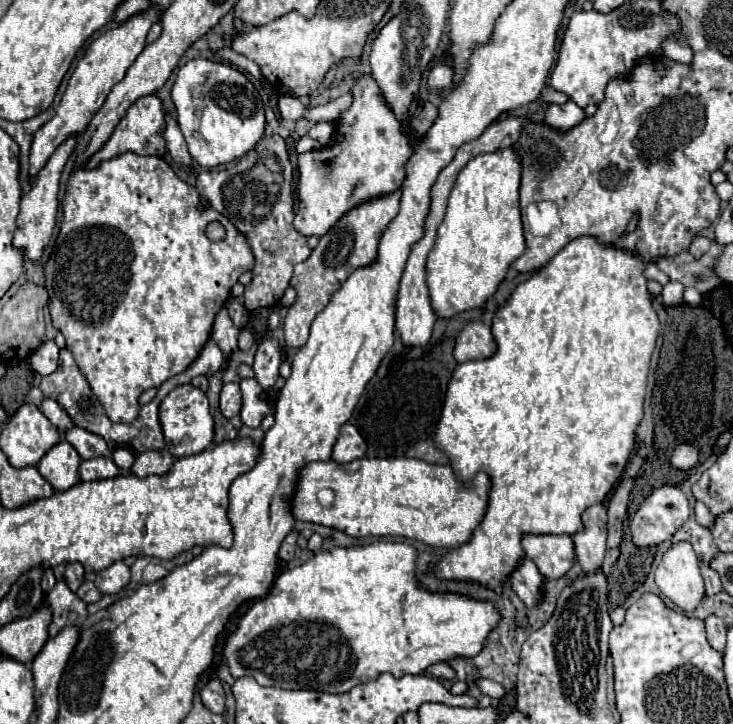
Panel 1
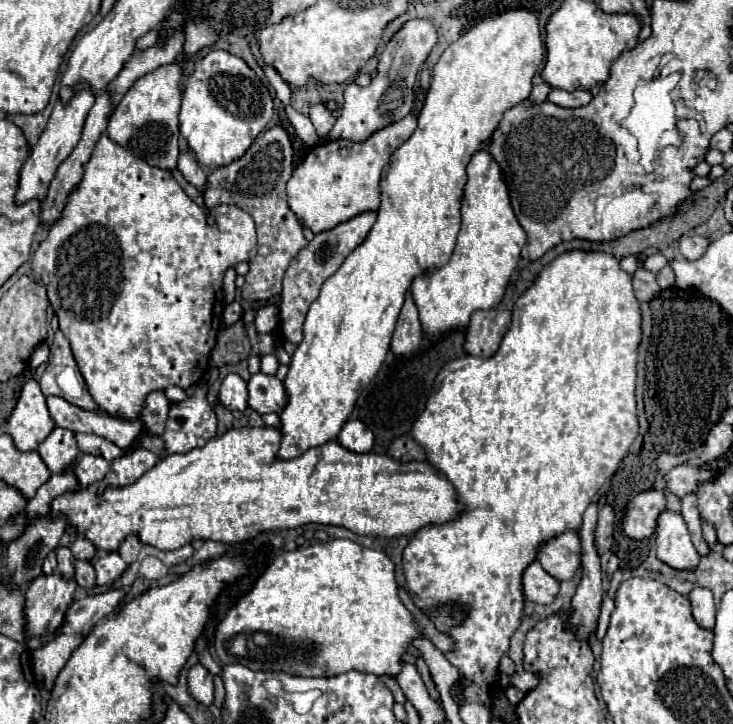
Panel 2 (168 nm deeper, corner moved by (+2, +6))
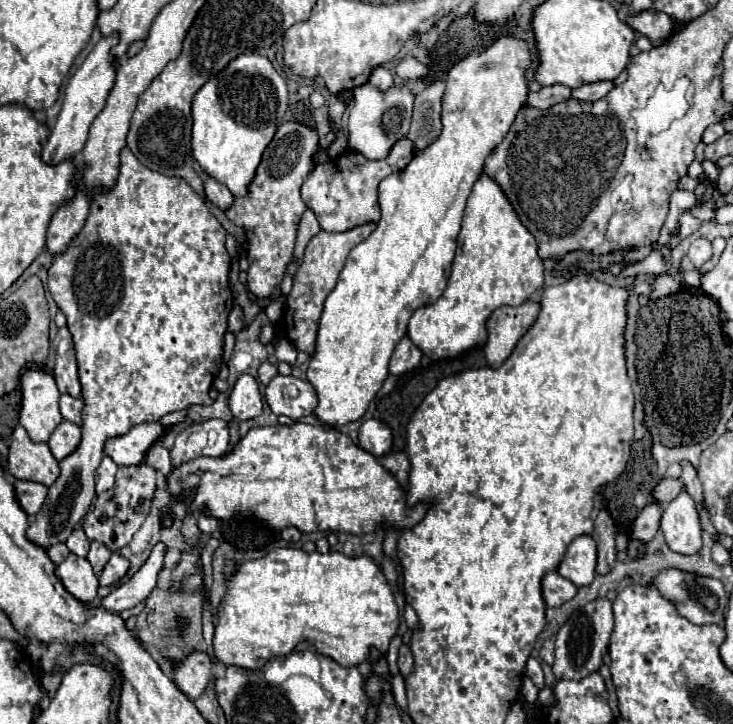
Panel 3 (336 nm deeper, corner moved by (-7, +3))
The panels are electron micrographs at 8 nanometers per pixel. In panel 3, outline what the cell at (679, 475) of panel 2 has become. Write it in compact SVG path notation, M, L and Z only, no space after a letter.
M663 479L655 489L653 495L657 501L673 501L681 491L683 491L683 481L681 479Z

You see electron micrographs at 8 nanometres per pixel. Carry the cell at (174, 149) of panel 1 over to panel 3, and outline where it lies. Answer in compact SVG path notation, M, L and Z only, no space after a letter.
M207 177L207 179L205 179L203 189L205 189L207 199L209 199L213 205L217 205L219 209L227 209L227 207L231 205L231 201L233 201L231 191L229 191L223 183L219 183L217 179L213 179L213 177Z

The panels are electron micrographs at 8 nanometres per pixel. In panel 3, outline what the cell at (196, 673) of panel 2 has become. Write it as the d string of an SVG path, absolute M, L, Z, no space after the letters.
M195 651L179 667L173 669L173 675L175 675L179 689L191 701L195 701L197 697L201 697L205 693L205 689L211 681L211 661L209 661L207 653Z

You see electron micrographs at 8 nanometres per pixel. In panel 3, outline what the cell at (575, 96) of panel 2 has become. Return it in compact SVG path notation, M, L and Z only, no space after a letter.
M599 81L599 83L591 83L591 85L581 85L577 87L571 97L577 101L599 101L603 99L609 91L613 89L611 81Z

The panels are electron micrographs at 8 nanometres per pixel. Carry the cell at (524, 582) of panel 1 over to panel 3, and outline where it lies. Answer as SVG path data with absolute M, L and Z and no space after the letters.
M549 571L543 577L541 589L543 589L545 605L549 605L549 607L559 607L559 605L567 603L569 599L573 599L573 595L577 593L577 587L571 581L567 581L565 577L561 577L557 571Z

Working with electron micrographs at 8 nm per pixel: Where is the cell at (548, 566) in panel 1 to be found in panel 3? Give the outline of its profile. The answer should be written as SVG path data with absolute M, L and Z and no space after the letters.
M581 535L573 539L573 543L567 547L567 553L557 567L557 573L577 587L591 585L595 577L595 565L597 565L597 549L591 535Z

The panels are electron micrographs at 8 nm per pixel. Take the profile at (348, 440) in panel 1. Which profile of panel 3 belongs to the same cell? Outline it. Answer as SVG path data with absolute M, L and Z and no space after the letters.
M367 419L359 429L357 445L375 457L381 457L391 449L391 431L381 421Z

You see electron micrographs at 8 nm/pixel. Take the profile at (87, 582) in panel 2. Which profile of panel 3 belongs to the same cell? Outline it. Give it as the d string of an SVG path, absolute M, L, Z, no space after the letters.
M97 541L91 543L91 549L89 549L89 553L87 553L87 561L91 563L95 575L99 575L99 573L103 571L105 563L109 561L109 557L111 557L111 551L109 551L105 545L99 545Z

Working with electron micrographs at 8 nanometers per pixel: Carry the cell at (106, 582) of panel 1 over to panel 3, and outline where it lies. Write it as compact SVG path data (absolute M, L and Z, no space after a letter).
M113 553L111 559L107 561L107 565L105 565L101 577L99 577L99 583L101 583L101 585L119 583L119 581L125 577L127 571L129 571L129 561L127 561L123 555Z

